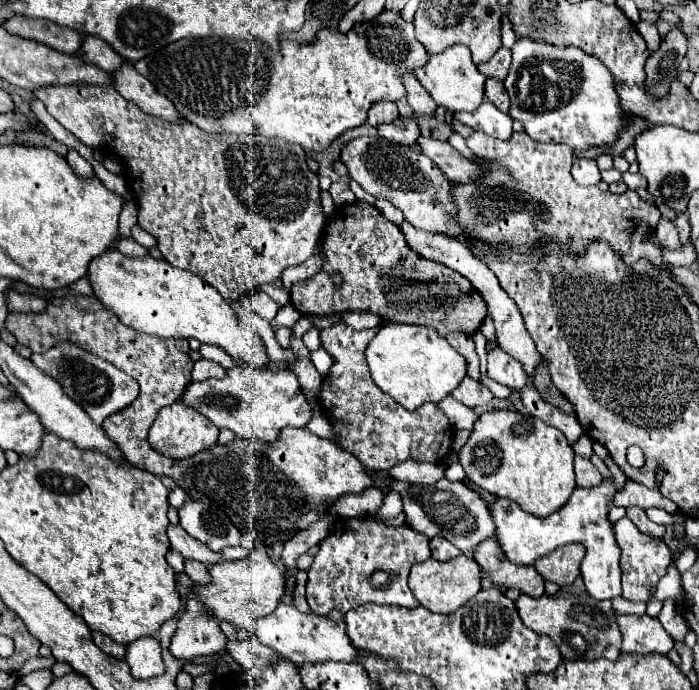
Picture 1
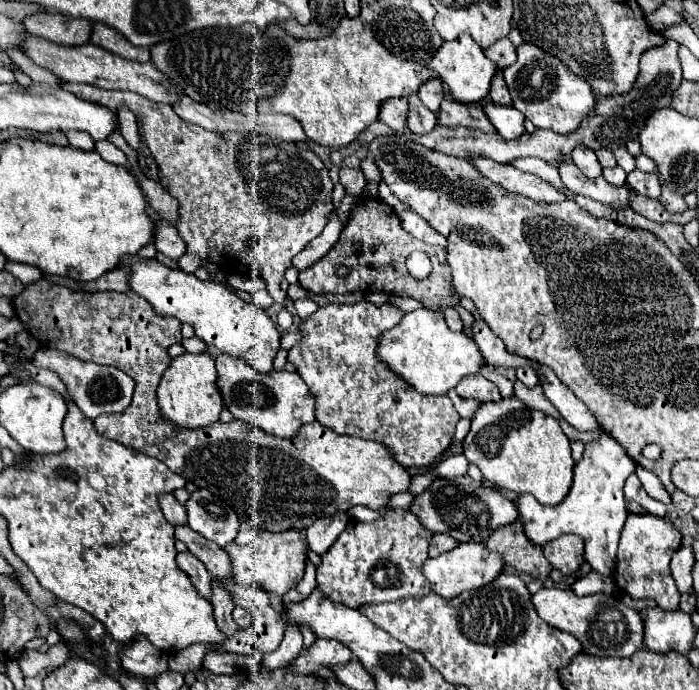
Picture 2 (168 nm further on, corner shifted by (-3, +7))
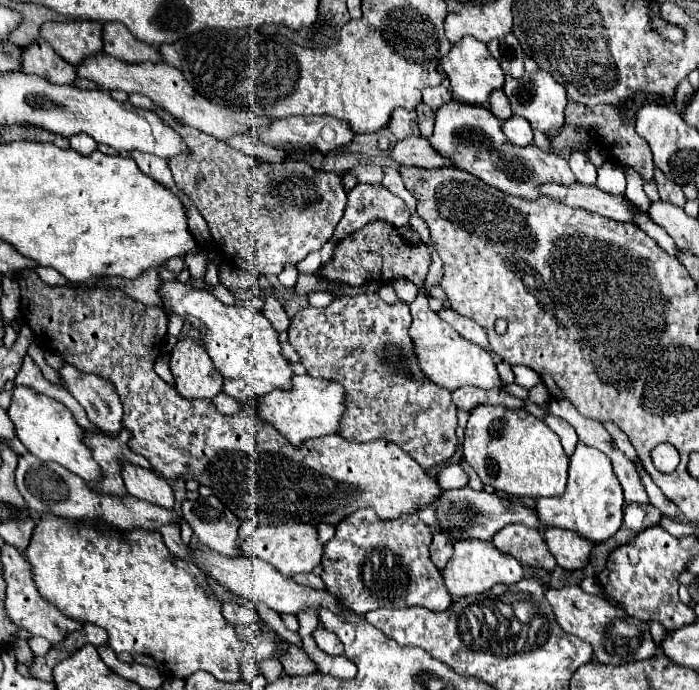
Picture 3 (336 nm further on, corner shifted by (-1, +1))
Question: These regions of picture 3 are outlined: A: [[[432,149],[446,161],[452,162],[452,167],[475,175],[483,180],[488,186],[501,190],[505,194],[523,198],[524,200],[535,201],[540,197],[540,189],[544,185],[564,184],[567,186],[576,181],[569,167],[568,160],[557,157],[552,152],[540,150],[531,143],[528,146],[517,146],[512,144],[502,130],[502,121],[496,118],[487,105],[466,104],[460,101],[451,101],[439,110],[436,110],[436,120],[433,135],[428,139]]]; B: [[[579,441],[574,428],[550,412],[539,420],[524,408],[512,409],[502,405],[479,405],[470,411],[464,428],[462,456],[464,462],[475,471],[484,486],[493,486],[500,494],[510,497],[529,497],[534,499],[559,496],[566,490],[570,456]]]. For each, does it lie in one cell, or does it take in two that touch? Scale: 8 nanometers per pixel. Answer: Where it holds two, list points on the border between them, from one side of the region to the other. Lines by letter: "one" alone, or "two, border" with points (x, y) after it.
A: one
B: two, border (542, 421), (558, 436), (560, 444), (569, 457)

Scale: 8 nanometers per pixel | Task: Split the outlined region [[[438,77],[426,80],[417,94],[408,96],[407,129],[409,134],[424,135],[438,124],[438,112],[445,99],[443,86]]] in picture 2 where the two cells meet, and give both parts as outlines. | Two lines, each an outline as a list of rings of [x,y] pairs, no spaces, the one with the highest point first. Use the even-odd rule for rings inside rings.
[[[438,77],[430,78],[419,87],[419,91],[416,94],[423,102],[423,105],[436,115],[438,115],[443,99],[446,98],[441,83]]]
[[[408,96],[407,129],[409,134],[424,135],[438,124],[438,117],[423,105],[419,96]]]

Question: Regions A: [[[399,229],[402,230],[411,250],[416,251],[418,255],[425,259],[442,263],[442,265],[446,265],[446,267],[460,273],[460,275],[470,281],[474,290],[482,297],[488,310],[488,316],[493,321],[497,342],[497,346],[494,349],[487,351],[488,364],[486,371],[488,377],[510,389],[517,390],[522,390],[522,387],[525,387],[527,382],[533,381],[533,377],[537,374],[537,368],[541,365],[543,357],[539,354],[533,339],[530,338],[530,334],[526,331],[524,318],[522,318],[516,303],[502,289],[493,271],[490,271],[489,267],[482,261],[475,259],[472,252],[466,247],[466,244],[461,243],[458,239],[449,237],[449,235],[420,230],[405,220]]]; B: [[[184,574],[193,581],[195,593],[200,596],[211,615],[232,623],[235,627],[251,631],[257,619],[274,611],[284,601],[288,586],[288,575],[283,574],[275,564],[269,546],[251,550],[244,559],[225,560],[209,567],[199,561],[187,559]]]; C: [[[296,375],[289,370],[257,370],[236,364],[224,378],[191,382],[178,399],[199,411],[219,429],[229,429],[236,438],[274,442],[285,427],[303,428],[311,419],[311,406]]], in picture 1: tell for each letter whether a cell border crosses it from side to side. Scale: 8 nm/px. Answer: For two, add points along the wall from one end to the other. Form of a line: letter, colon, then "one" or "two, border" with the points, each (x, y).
A: two, border (496, 346), (499, 346), (513, 356), (520, 363), (530, 380)
B: two, border (208, 567), (210, 582), (207, 585), (195, 586)
C: one

